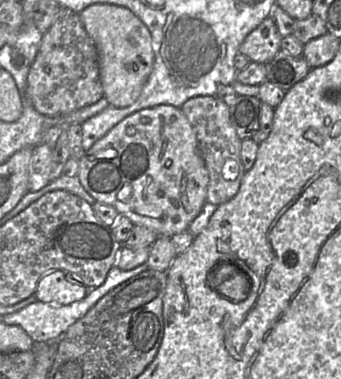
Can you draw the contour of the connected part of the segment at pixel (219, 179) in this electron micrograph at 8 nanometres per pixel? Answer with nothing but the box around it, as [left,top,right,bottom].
[181,96,246,206]

